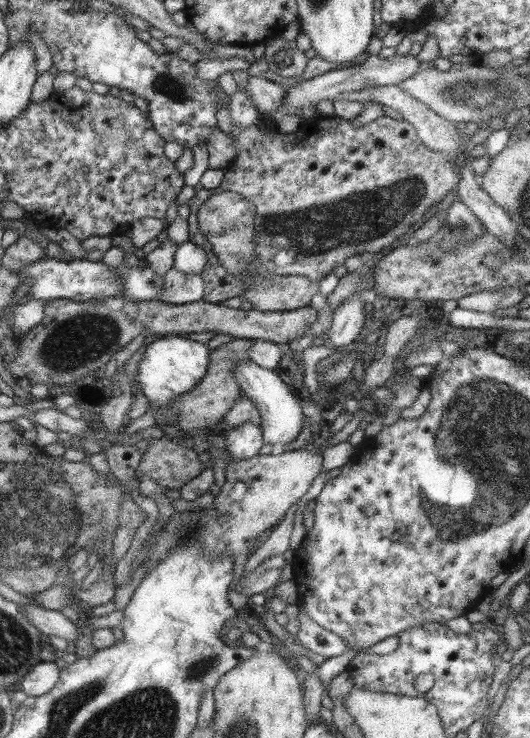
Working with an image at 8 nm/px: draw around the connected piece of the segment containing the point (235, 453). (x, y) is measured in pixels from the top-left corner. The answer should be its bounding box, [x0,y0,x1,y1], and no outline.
[224,422,264,460]

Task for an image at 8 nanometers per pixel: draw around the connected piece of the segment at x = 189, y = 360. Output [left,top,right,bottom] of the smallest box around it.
[137,337,209,408]

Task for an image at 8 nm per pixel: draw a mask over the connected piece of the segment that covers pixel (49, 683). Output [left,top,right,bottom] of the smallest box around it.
[17,661,59,697]

